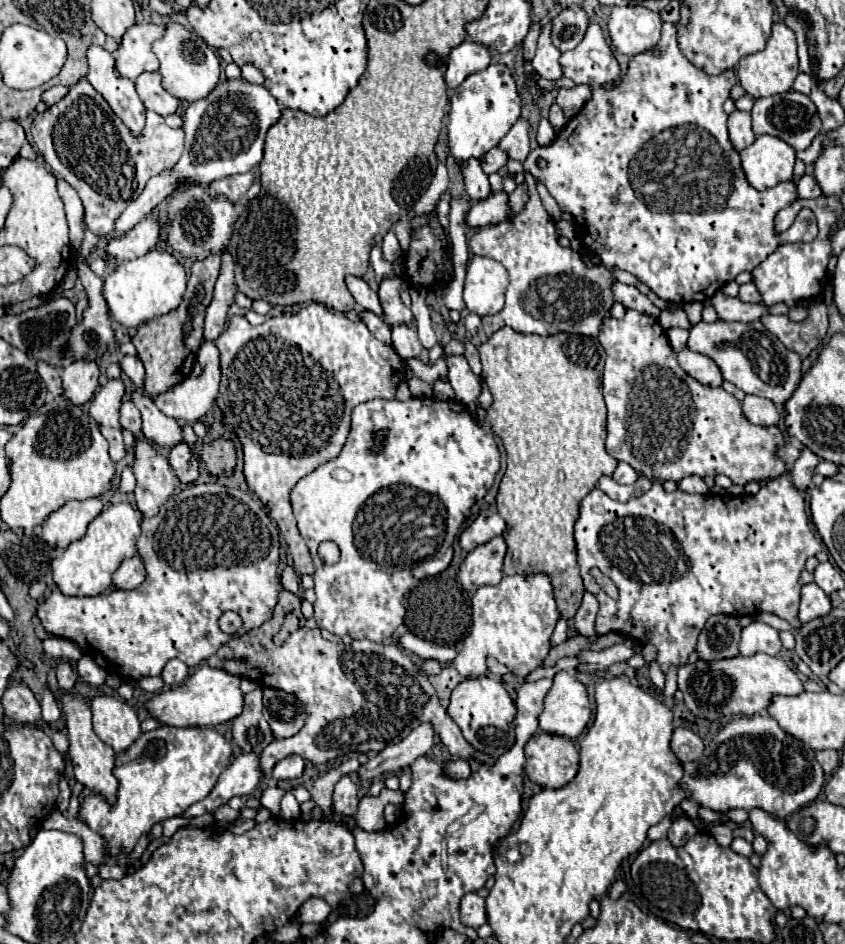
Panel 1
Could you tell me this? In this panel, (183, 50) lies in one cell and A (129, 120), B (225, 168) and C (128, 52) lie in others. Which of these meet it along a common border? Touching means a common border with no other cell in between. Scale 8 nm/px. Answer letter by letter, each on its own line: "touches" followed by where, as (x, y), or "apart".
A: apart
B: touches (206, 94)
C: touches (152, 48)

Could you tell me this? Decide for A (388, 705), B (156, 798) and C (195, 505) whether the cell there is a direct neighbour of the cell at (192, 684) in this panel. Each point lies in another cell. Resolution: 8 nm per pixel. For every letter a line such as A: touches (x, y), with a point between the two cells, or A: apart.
A: touches (224, 670)
B: touches (188, 726)
C: touches (198, 666)

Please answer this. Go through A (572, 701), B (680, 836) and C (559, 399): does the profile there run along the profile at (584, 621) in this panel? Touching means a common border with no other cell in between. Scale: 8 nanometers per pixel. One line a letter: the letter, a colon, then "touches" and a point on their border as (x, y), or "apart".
A: apart
B: apart
C: touches (578, 606)

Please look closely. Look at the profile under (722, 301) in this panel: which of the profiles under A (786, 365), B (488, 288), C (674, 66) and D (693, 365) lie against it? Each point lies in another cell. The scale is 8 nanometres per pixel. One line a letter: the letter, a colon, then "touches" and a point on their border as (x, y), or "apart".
A: touches (738, 321)
B: apart
C: touches (711, 297)
D: apart

